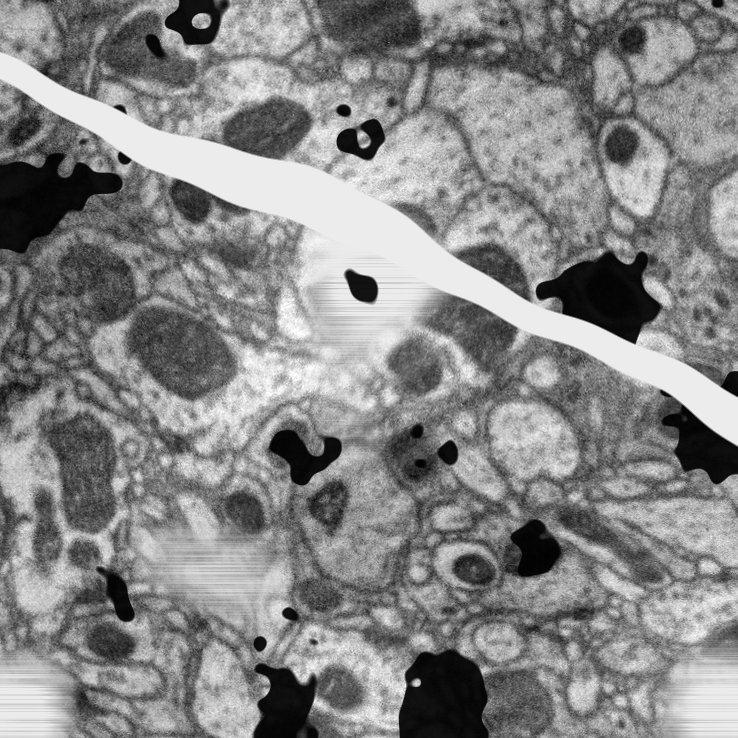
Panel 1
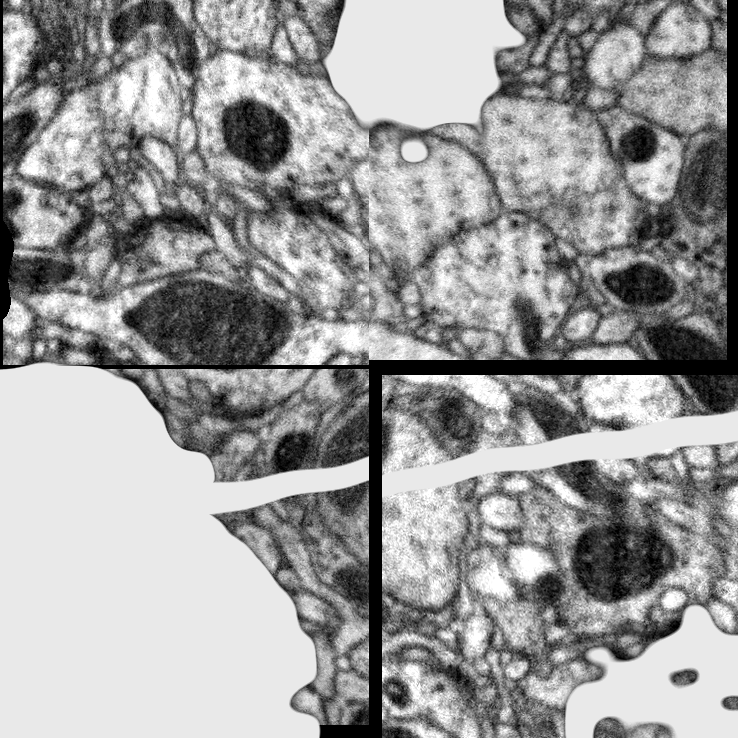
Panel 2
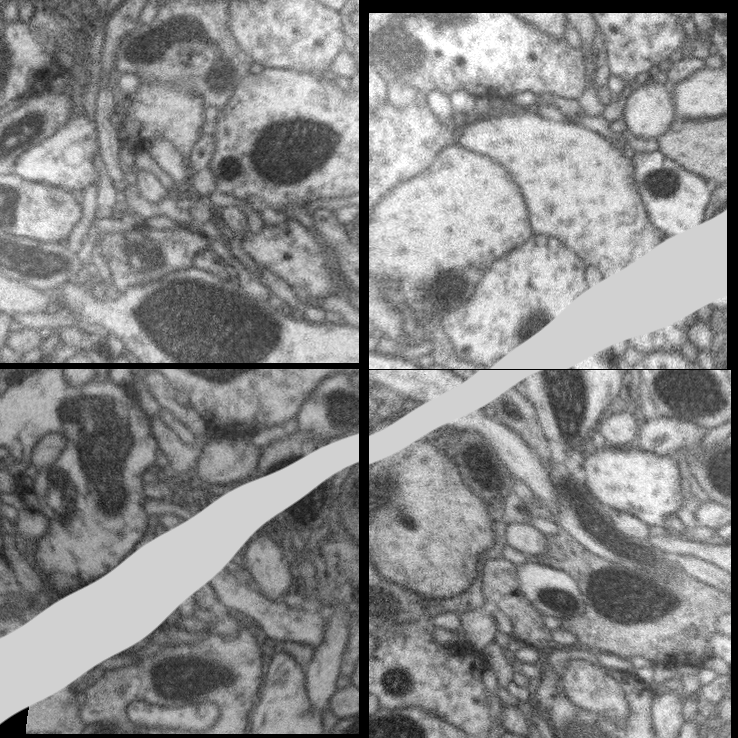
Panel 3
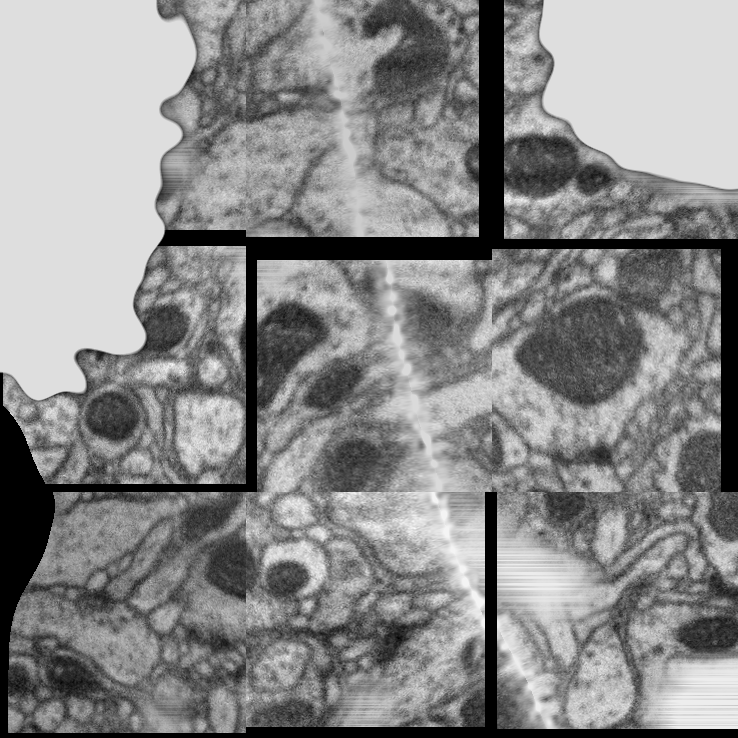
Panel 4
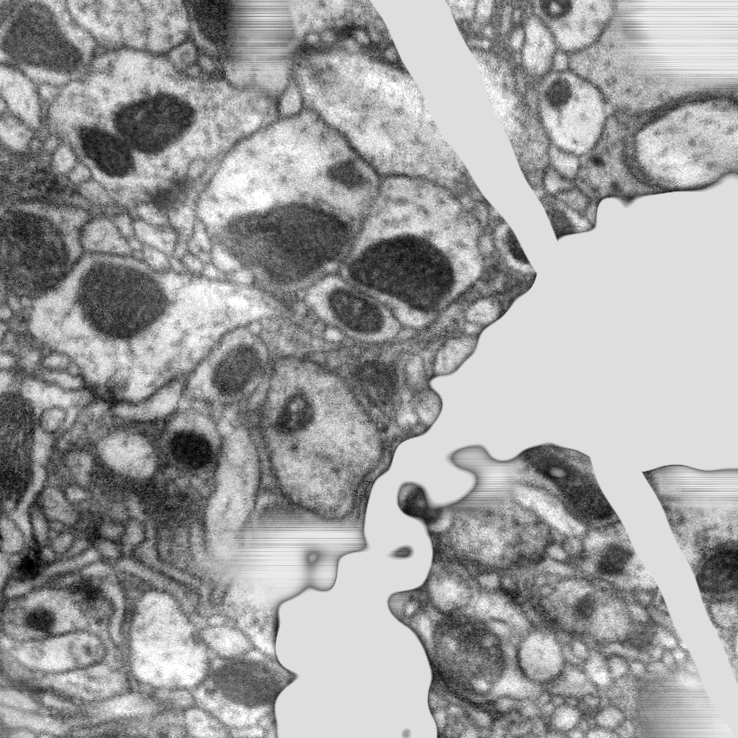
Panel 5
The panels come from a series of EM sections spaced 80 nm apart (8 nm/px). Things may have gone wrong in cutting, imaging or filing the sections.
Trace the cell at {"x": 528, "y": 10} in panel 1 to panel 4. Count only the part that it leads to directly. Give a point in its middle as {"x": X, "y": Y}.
{"x": 267, "y": 17}

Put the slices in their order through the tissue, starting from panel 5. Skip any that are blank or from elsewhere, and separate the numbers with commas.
5, 1, 4, 3, 2

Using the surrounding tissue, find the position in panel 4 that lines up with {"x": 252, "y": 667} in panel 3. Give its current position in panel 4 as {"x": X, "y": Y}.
{"x": 632, "y": 630}

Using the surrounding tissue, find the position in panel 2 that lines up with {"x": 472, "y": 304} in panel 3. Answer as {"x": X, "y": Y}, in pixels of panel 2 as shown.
{"x": 446, "y": 271}

